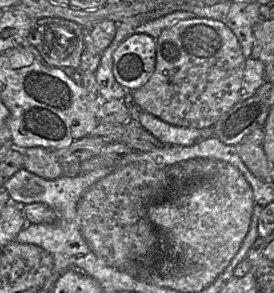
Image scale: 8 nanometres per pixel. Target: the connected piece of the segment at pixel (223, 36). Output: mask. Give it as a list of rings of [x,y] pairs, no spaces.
[[[194,17],[164,29],[156,39],[156,64],[149,80],[132,91],[140,111],[180,127],[211,128],[240,101],[245,60],[237,37],[222,21]]]

